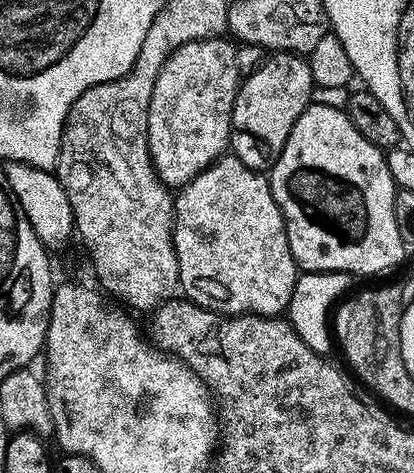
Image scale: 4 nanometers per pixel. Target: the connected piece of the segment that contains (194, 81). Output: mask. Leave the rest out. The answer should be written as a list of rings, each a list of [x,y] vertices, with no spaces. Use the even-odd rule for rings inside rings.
[[[181,45],[173,49],[169,53],[167,60],[162,65],[161,71],[159,72],[159,76],[154,86],[154,91],[152,91],[152,98],[148,100],[147,140],[149,157],[153,167],[155,168],[156,166],[158,168],[156,169],[157,176],[160,177],[160,180],[170,188],[184,187],[186,183],[193,179],[197,172],[204,170],[213,164],[213,162],[218,160],[220,156],[222,156],[229,149],[230,146],[233,104],[230,103],[230,94],[228,94],[228,88],[224,86],[224,88],[220,90],[218,80],[214,80],[214,78],[212,78],[212,60],[206,60],[206,58],[210,58],[210,54],[212,54],[212,52],[200,52],[200,46],[192,46],[192,48],[188,48],[185,45]]]

